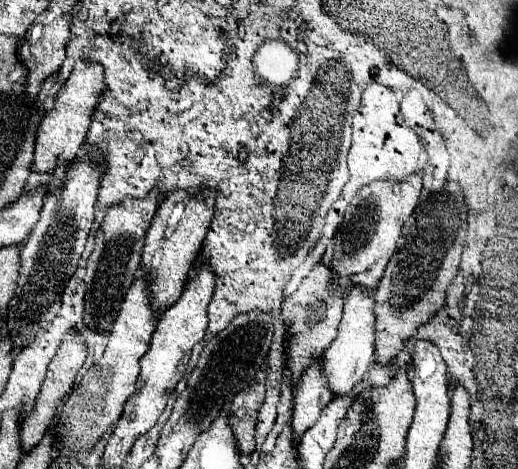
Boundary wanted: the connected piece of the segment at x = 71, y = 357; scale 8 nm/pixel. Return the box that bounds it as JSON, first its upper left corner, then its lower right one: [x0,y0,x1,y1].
[21,330,87,452]

